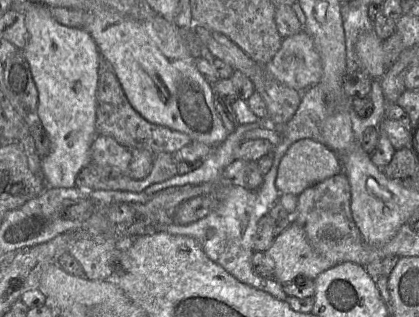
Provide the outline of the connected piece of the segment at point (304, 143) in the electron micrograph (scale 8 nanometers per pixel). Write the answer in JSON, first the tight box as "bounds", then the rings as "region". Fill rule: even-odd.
{"bounds":[275,139,342,196],"region":[[[300,139],[282,157],[275,180],[281,194],[298,196],[305,189],[342,173],[338,155],[325,144]]]}

